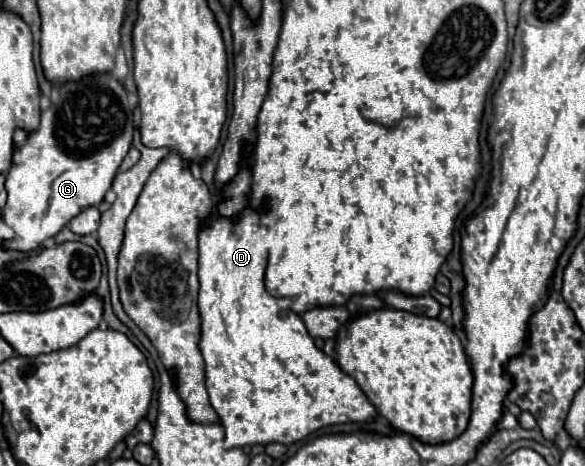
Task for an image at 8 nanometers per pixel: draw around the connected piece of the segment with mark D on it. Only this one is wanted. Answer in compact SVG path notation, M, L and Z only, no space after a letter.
M216 195L214 197L214 207L212 213L208 217L202 219L200 231L198 231L198 279L200 279L200 293L198 293L198 309L200 309L200 319L202 319L202 335L200 335L200 351L206 363L206 387L208 387L208 395L210 395L210 403L214 407L214 411L220 417L220 423L226 429L226 439L224 439L224 447L226 449L234 449L234 447L246 447L246 445L268 445L268 443L294 443L304 439L306 435L310 435L312 431L326 427L326 425L336 425L336 423L350 423L350 421L368 421L376 415L374 405L368 401L368 397L362 393L362 389L358 387L358 383L346 375L324 351L320 351L314 345L314 339L308 335L306 325L302 321L302 317L298 313L294 313L290 309L290 301L282 299L282 297L274 297L266 291L264 287L264 271L268 269L268 247L264 245L264 237L266 237L266 227L262 225L262 213L254 211L250 207L250 203L234 217L222 217L218 215L216 205L220 205L222 201L226 201L226 197Z

